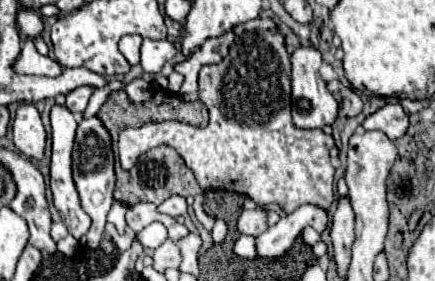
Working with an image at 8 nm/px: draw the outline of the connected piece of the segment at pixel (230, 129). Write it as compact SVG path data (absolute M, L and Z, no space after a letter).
M248 32L238 36L230 46L228 56L216 66L204 66L200 70L200 100L210 110L210 124L206 128L186 126L180 122L160 122L146 124L142 128L126 128L118 138L120 166L130 170L138 156L146 150L166 144L174 146L176 152L184 158L186 166L194 172L198 184L208 190L232 190L238 194L250 196L258 206L278 204L286 214L294 212L302 204L314 204L322 210L328 210L334 200L334 166L330 166L330 148L334 146L334 138L321 129L300 129L292 124L290 118L290 54L284 46L284 36L274 32Z

